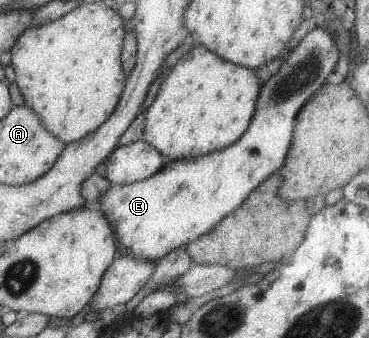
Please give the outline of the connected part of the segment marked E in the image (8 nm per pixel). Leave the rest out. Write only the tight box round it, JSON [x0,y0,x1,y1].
[89,27,339,312]

